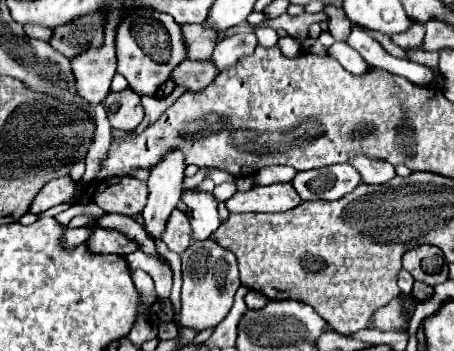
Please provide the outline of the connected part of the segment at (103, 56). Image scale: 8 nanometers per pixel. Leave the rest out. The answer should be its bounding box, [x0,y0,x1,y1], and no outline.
[72,23,116,107]

